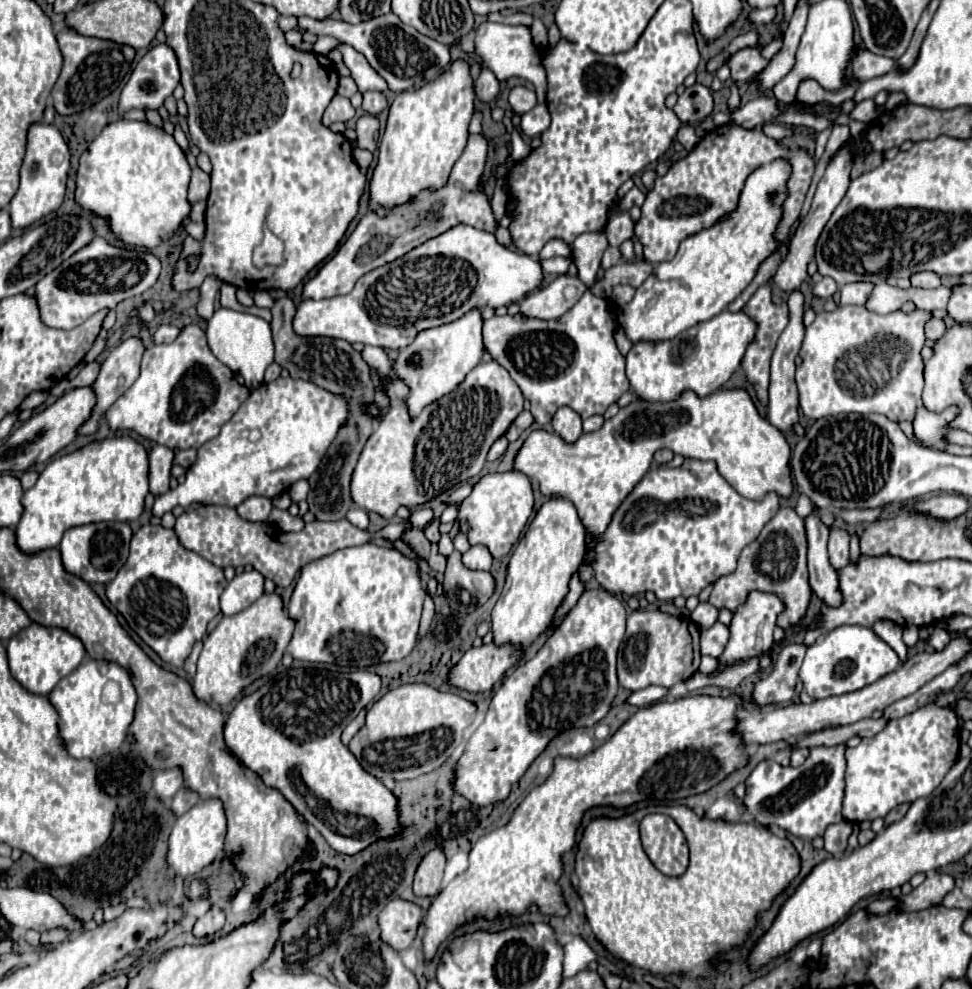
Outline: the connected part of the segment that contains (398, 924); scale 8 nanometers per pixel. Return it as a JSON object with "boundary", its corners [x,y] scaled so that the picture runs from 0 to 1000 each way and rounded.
{"boundary":[[[407,907],[389,925],[391,949],[403,960],[418,960],[428,951],[432,931],[434,919],[424,911]]]}

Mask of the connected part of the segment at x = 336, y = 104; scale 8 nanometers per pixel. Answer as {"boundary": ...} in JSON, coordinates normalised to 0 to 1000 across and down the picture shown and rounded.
{"boundary":[[[346,96],[340,106],[335,108],[335,114],[333,114],[333,126],[342,126],[344,122],[360,122],[364,118],[364,108],[360,104],[360,100],[356,98],[350,98]]]}

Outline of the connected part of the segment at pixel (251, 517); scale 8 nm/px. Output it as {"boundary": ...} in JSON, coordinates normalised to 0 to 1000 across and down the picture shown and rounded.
{"boundary":[[[255,503],[243,515],[249,525],[259,529],[272,529],[280,517],[280,507],[276,503]]]}

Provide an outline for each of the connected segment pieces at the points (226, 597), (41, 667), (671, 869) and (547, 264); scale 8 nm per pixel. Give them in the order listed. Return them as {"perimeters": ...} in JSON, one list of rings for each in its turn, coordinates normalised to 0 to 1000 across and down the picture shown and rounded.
{"perimeters":[[[[251,577],[243,581],[226,602],[228,622],[241,622],[259,612],[272,600],[272,583],[265,577]]],[[[33,630],[29,636],[21,638],[6,650],[8,658],[8,674],[12,685],[31,701],[35,703],[49,703],[58,691],[74,680],[86,666],[88,658],[82,646],[74,644],[66,636],[58,634],[43,634],[39,630]]],[[[665,824],[658,832],[660,854],[677,881],[700,887],[708,875],[708,854],[702,838],[687,824]]],[[[568,260],[568,262],[562,262],[562,264],[556,264],[558,266],[558,272],[560,276],[568,276],[568,278],[578,278],[584,274],[588,262],[584,260]]]]}

